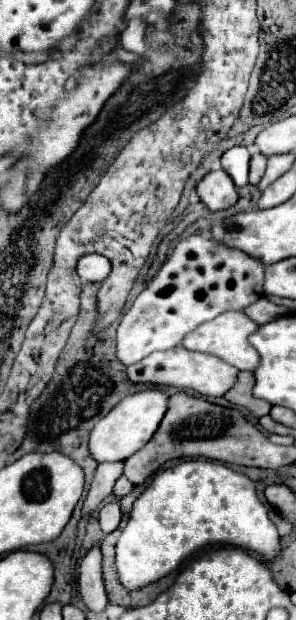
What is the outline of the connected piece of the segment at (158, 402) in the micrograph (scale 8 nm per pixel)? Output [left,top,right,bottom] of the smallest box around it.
[90,387,170,463]

